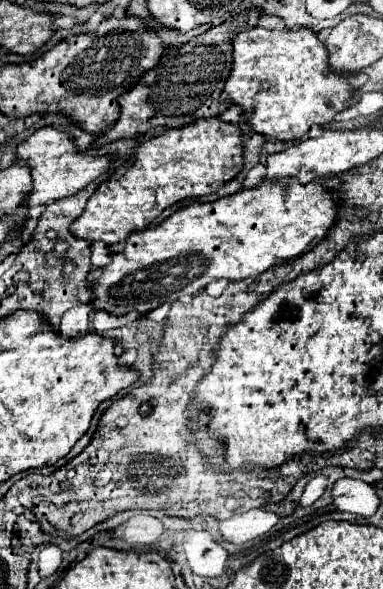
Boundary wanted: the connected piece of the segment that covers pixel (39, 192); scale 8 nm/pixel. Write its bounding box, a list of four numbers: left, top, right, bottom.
[18,127,112,205]

